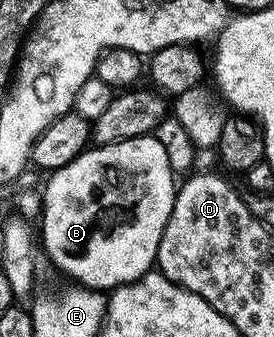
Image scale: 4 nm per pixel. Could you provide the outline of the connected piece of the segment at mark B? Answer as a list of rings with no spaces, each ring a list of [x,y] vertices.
[[[155,135],[138,136],[137,138],[129,138],[125,142],[117,142],[116,144],[100,144],[88,147],[86,150],[80,152],[77,158],[73,158],[73,162],[61,166],[57,171],[50,173],[46,179],[47,185],[41,188],[43,198],[43,210],[41,213],[43,244],[41,240],[41,248],[42,251],[43,248],[47,251],[48,258],[71,279],[68,281],[74,282],[76,285],[84,288],[114,290],[122,284],[131,284],[135,280],[141,279],[146,272],[150,272],[156,267],[157,261],[155,255],[159,249],[161,234],[165,230],[165,226],[169,222],[169,214],[173,210],[173,202],[175,201],[175,193],[177,191],[177,176],[171,170],[168,155],[165,154],[164,147],[161,146],[161,142],[157,140]]]

